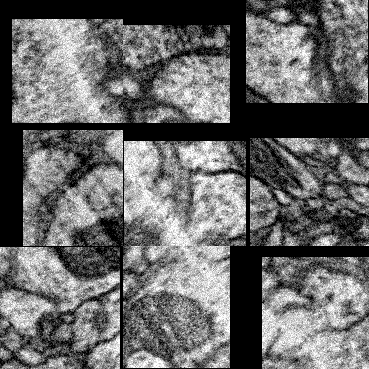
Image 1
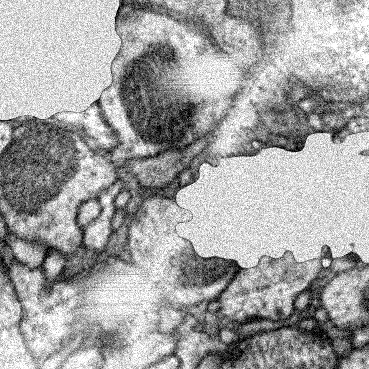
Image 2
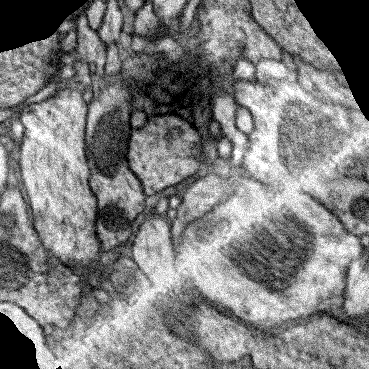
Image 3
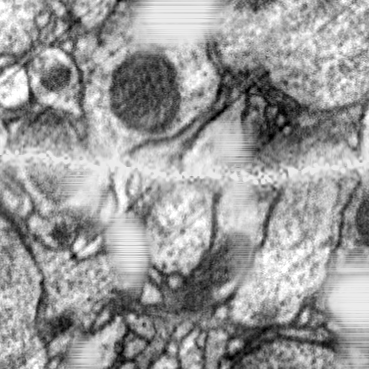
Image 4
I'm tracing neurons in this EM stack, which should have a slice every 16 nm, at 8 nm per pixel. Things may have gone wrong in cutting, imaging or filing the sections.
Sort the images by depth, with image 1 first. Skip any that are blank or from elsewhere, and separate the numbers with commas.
1, 2, 3, 4

